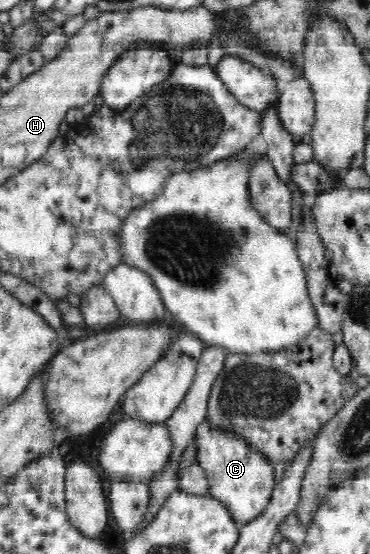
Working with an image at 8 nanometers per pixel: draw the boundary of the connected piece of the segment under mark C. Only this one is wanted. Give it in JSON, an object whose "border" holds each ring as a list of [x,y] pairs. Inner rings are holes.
{"border":[[[208,418],[197,426],[193,443],[197,448],[197,462],[207,474],[210,496],[224,504],[224,508],[228,509],[238,526],[262,514],[271,500],[276,484],[272,463],[266,457],[260,456],[260,453],[253,452],[252,448],[248,448],[248,443],[236,437],[236,433],[212,428]]]}

